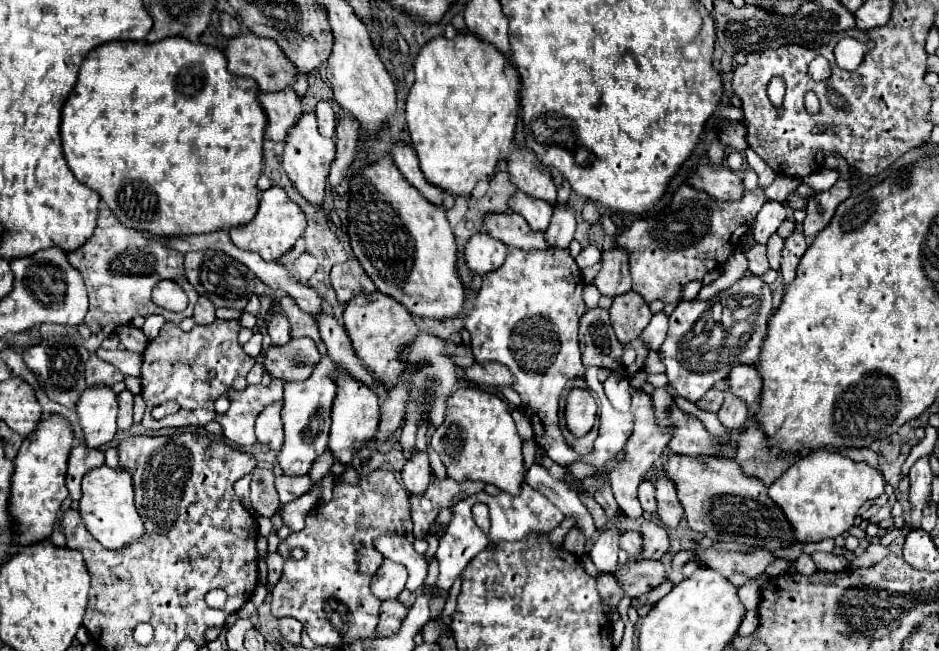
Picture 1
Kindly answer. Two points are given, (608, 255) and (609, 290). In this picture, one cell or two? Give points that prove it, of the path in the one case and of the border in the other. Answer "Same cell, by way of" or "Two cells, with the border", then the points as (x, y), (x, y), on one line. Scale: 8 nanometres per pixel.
Same cell, by way of (616, 273)

